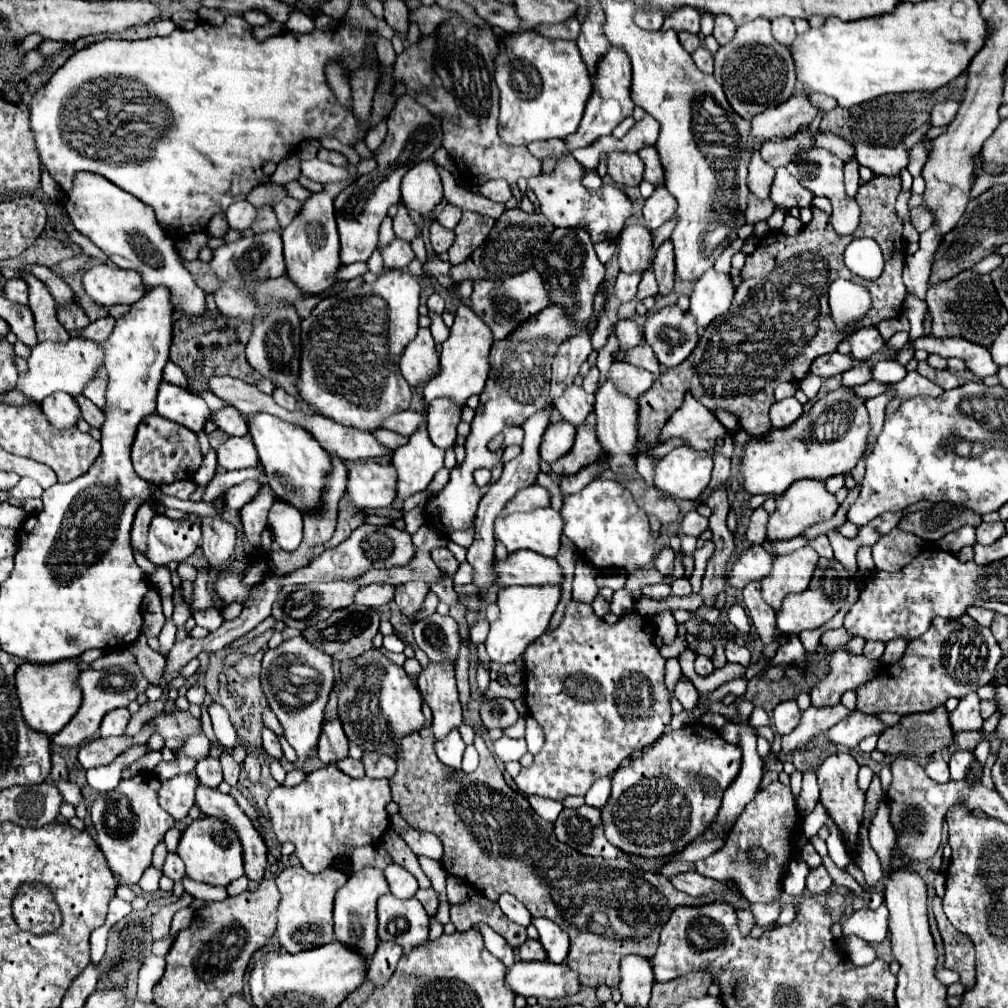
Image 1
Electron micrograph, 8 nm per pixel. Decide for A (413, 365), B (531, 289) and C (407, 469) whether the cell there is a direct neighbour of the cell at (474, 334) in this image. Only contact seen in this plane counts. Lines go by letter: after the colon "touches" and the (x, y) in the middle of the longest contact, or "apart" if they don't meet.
A: touches (438, 369)
B: touches (483, 322)
C: touches (423, 392)

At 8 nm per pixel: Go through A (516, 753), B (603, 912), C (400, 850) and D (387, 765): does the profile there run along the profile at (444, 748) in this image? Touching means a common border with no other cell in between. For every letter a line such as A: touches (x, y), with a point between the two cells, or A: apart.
A: apart
B: touches (440, 759)
C: apart
D: apart

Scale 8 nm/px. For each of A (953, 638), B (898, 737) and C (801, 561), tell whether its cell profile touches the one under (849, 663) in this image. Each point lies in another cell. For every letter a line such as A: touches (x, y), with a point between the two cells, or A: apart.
A: touches (868, 680)
B: apart
C: apart

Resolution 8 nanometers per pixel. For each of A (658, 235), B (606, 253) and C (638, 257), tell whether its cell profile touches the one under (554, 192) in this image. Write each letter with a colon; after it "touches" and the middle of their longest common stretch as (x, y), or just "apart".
A: apart
B: touches (604, 241)
C: touches (620, 231)

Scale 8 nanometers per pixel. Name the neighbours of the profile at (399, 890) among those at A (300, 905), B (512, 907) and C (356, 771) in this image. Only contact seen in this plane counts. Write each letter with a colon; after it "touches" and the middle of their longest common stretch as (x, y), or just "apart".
A: apart
B: apart
C: apart

